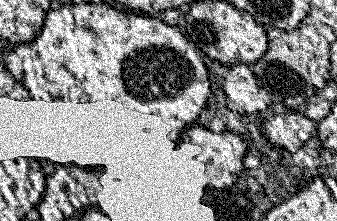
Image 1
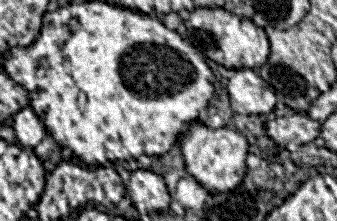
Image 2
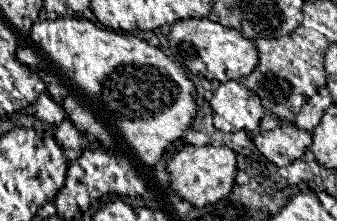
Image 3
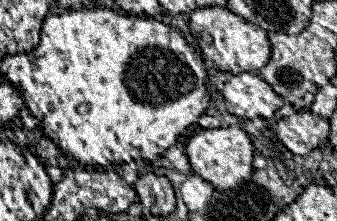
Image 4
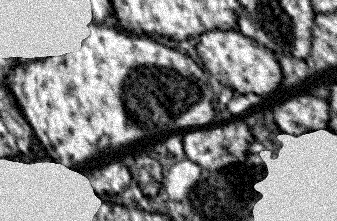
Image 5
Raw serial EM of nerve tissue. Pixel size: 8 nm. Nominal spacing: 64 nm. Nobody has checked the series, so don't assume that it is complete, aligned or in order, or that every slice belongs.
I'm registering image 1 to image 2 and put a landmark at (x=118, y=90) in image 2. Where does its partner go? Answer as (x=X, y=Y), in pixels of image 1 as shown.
(x=121, y=95)

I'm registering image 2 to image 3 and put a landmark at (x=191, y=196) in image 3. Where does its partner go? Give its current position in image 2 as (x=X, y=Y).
(x=210, y=183)

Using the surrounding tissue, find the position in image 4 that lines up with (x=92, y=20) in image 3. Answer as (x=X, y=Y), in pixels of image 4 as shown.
(x=113, y=7)

